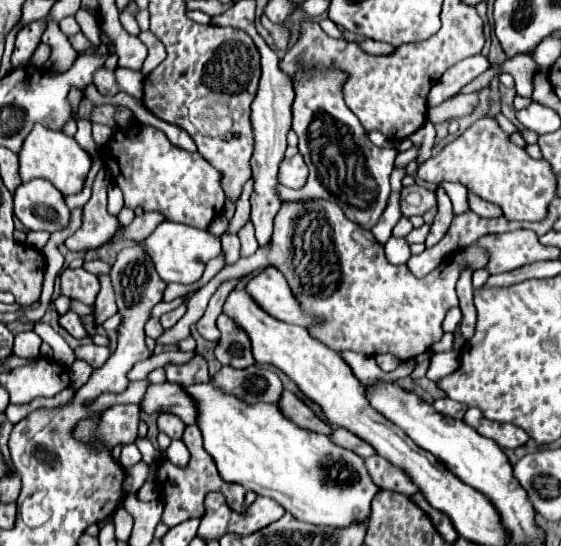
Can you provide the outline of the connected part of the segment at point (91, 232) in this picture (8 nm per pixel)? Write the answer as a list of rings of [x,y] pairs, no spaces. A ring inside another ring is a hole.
[[[101,169],[92,185],[92,197],[84,205],[84,223],[64,243],[70,251],[88,251],[108,245],[122,229],[118,215],[110,215],[106,209],[106,187],[112,176],[108,169]]]

